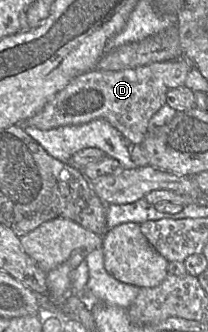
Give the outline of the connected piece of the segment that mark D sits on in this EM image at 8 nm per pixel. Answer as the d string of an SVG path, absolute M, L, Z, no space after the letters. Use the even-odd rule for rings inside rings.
M183 57L123 70L94 68L74 78L22 126L50 130L61 126L82 125L103 118L115 127L128 143L140 144L147 132L150 118L165 104L166 93L170 89L183 86L191 69L192 65Z

